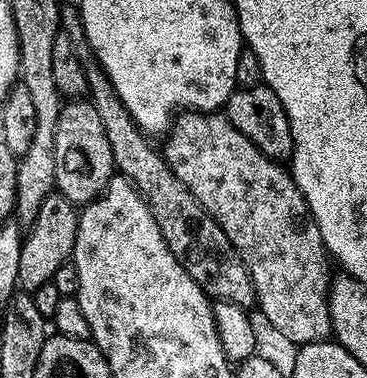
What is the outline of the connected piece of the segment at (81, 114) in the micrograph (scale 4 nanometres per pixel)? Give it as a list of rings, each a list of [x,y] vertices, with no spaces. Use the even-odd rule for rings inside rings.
[[[69,101],[59,113],[59,121],[55,125],[55,187],[60,195],[74,205],[92,203],[115,174],[111,145],[107,141],[107,133],[103,129],[103,121],[99,121],[99,113],[95,113],[93,104],[88,101]]]

